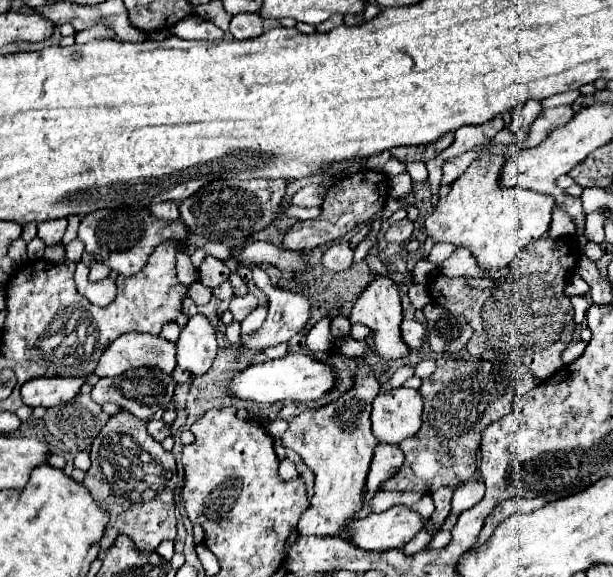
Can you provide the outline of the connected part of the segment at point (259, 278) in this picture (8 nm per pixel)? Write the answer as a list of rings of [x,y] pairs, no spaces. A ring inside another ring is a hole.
[[[253,266],[253,282],[267,294],[267,298],[269,298],[269,314],[267,314],[267,318],[265,318],[265,322],[263,322],[263,326],[259,330],[243,336],[243,344],[245,344],[247,350],[265,350],[269,346],[277,346],[277,344],[287,342],[289,338],[293,338],[307,324],[311,306],[309,306],[309,300],[303,294],[285,292],[285,290],[273,286],[269,276],[267,276],[267,272],[263,268],[259,268],[259,266]]]

